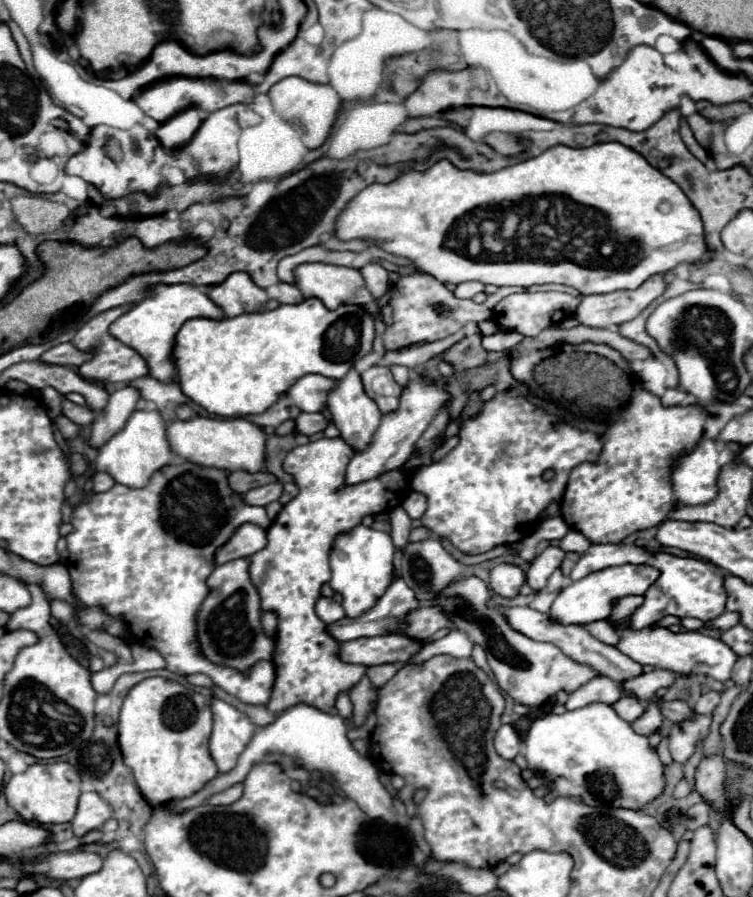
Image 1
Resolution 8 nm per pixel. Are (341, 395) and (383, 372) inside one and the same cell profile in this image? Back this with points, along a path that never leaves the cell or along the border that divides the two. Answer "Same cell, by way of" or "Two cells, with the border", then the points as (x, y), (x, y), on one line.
Two cells, with the border (360, 373), (365, 393), (367, 393), (367, 395), (373, 401), (375, 401), (377, 407), (379, 408), (379, 411), (381, 411), (382, 414)

